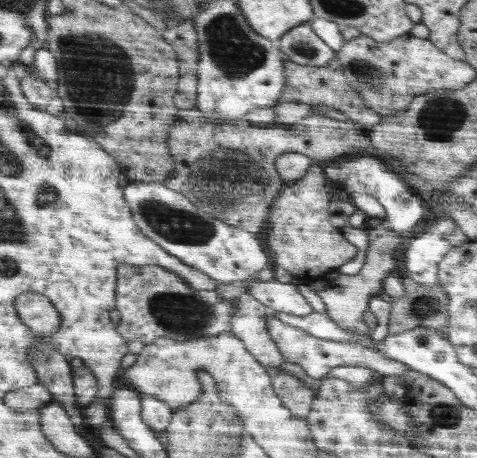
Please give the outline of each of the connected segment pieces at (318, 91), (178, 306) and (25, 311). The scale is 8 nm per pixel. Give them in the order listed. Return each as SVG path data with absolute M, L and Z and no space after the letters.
M285 57L284 67L285 74L288 75L288 84L286 84L286 90L282 90L277 104L298 102L310 107L318 105L332 107L346 114L357 124L362 124L368 131L382 121L381 114L370 108L360 93L354 92L353 87L349 85L340 61L334 60L326 66L315 67L302 66Z
M122 266L118 294L121 321L117 327L128 342L140 339L145 346L162 338L187 342L234 331L232 313L238 299L224 300L217 289L196 292L179 274L163 266Z
M24 294L18 298L18 310L22 320L42 336L52 336L50 332L62 328L62 314L58 314L52 300L44 294Z

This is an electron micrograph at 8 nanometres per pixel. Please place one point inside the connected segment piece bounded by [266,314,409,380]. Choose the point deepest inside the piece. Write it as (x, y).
(315, 356)

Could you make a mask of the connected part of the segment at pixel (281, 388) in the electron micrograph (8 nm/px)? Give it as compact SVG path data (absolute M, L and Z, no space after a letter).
M266 367L265 370L272 377L273 386L280 396L281 402L289 407L289 410L293 411L298 418L306 417L315 397L315 392L309 387L309 384L276 367Z

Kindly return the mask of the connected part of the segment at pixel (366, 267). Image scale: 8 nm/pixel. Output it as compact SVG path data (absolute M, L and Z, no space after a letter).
M369 217L367 219L367 230L372 237L372 246L366 253L362 270L354 276L339 275L338 278L331 280L331 284L326 283L324 289L316 291L318 298L325 304L326 314L330 320L334 321L344 331L356 333L360 337L371 335L372 331L368 330L368 326L362 322L362 316L368 308L368 300L376 297L384 289L384 280L388 277L388 272L392 268L396 268L392 252L400 243L404 242L397 232L387 227L384 219Z

